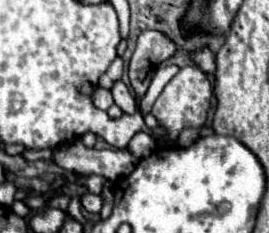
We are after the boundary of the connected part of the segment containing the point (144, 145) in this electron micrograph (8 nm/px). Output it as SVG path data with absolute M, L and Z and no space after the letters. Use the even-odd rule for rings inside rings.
M137 132L129 142L129 152L135 154L139 160L149 156L153 150L155 150L155 140L145 132Z

